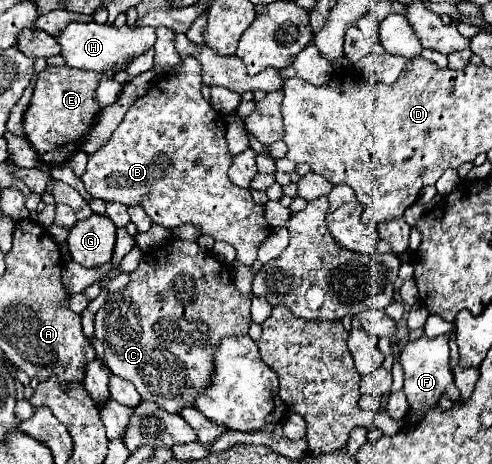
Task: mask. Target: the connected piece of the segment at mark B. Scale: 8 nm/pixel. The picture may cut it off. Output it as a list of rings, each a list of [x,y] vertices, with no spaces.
[[[186,57],[180,63],[180,71],[158,79],[144,97],[138,97],[112,133],[110,141],[88,157],[82,181],[92,197],[102,201],[118,201],[124,205],[140,205],[154,223],[166,229],[192,223],[202,229],[202,235],[210,235],[214,241],[232,245],[236,249],[236,259],[242,265],[254,265],[258,245],[262,245],[272,229],[264,217],[264,205],[260,207],[254,203],[248,189],[242,189],[228,179],[232,155],[226,147],[224,117],[218,115],[202,97],[200,71],[202,65],[194,57]]]

